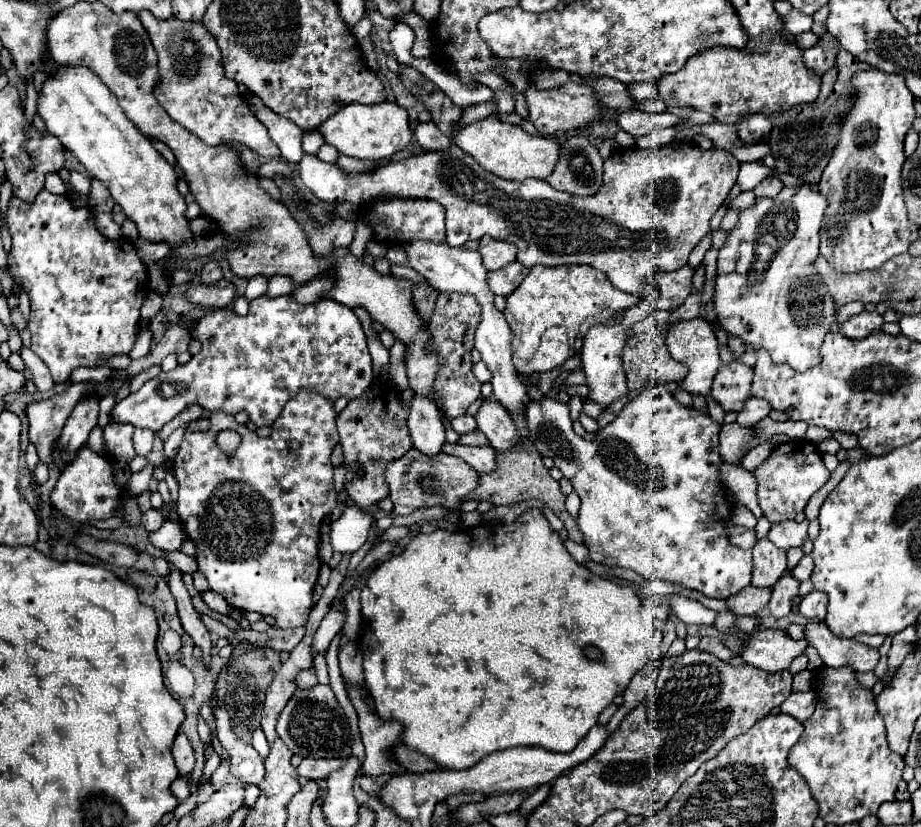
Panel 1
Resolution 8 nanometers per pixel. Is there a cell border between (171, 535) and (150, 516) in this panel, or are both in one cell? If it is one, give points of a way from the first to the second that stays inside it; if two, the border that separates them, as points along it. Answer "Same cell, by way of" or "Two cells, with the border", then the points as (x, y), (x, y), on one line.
Two cells, with the border (146, 531), (158, 530), (163, 525), (163, 522), (166, 520), (167, 517)

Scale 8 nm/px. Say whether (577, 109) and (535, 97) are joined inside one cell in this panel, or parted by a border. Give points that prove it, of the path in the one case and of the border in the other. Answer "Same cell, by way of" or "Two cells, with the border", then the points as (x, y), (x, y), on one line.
Same cell, by way of (572, 109)

